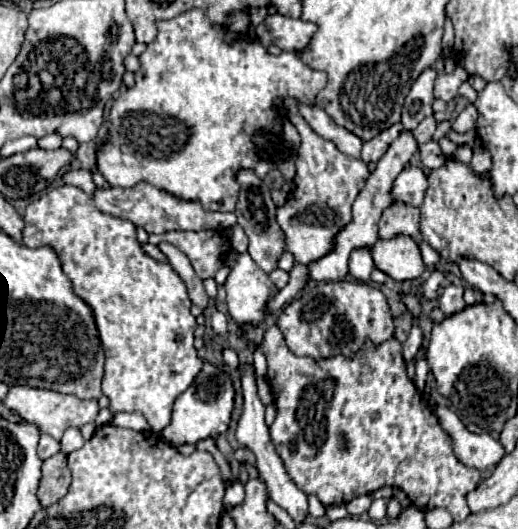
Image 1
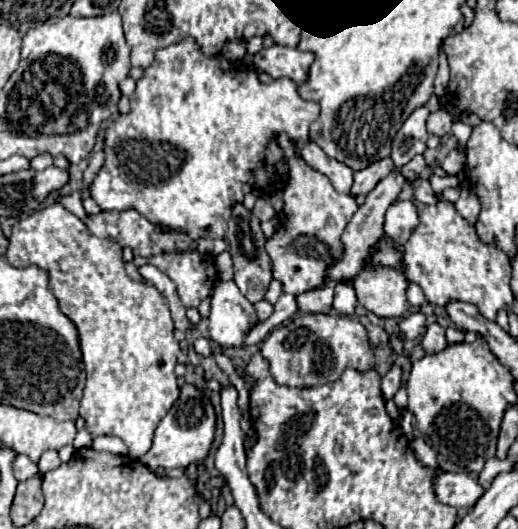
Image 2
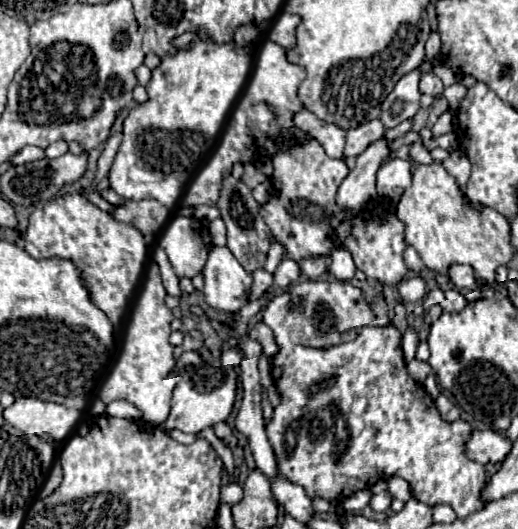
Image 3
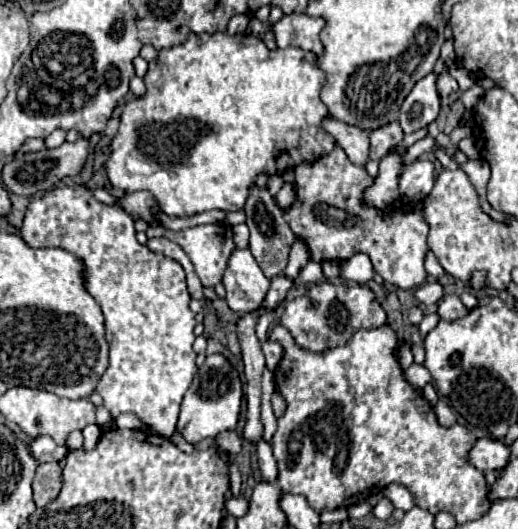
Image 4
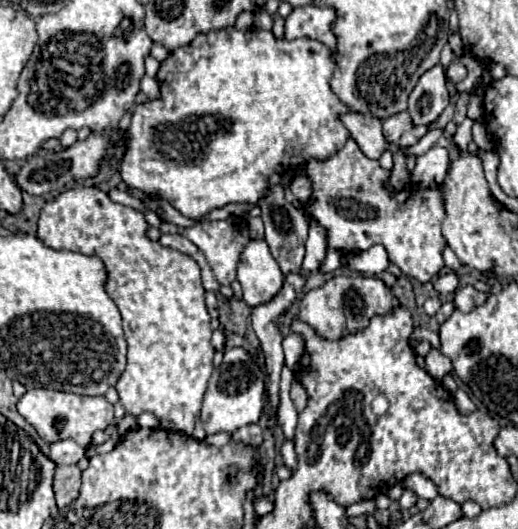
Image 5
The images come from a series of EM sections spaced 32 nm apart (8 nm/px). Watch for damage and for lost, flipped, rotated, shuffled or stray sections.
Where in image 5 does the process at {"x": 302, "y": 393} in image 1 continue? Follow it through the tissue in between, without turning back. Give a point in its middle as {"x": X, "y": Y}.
{"x": 341, "y": 448}

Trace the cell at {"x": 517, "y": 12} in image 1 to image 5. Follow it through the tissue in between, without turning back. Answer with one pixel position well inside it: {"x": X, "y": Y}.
{"x": 500, "y": 19}

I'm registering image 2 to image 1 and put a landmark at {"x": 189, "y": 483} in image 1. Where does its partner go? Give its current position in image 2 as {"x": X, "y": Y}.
{"x": 164, "y": 509}

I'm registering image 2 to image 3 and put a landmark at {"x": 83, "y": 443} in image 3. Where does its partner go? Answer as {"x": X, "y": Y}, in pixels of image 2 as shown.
{"x": 66, "y": 474}

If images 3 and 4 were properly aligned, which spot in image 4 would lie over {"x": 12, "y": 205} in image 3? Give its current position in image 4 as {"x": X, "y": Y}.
{"x": 10, "y": 197}

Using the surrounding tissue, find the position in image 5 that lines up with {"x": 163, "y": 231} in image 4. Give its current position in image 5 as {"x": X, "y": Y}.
{"x": 177, "y": 228}

